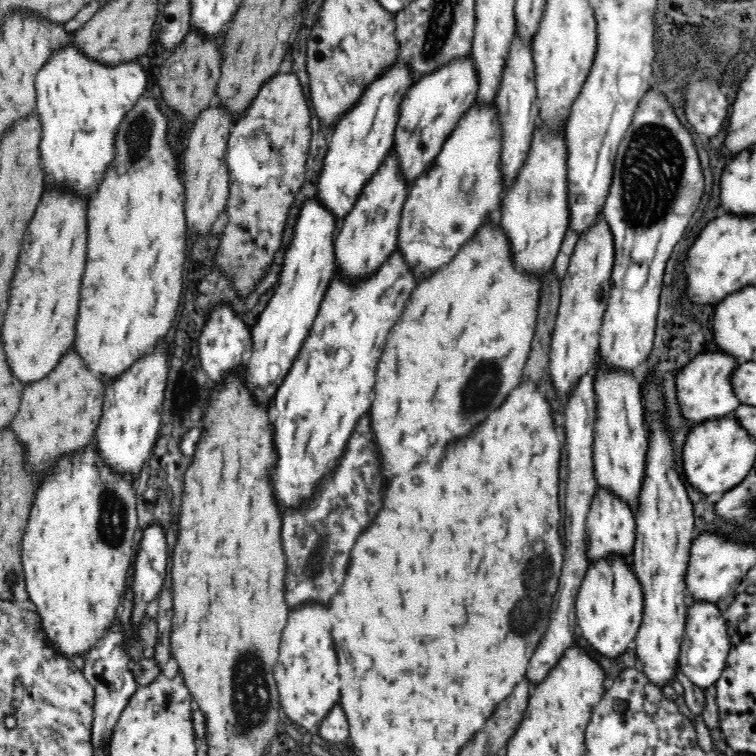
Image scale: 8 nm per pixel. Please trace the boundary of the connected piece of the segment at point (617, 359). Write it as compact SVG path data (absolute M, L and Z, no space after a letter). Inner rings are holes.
M650 87L638 101L632 122L615 154L612 184L606 196L603 214L615 241L615 263L611 274L611 292L600 330L599 352L608 365L633 370L648 359L655 338L661 290L666 264L674 246L680 242L690 218L704 194L704 176L694 139L676 115L672 102L658 87Z

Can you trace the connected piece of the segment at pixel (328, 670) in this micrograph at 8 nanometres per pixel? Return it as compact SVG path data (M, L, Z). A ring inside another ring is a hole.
M304 602L290 610L288 624L280 640L278 664L274 670L284 720L297 723L312 733L316 732L320 720L324 718L322 714L326 712L326 708L330 710L332 704L336 704L340 698L336 648L332 640L332 632L324 630L324 628L330 628L334 620L330 608L332 606L320 604L320 602ZM312 628L318 628L318 630L312 630ZM310 714L318 714L318 716L310 716Z

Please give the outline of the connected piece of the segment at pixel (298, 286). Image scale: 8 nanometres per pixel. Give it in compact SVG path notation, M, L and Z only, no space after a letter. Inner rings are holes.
M316 195L308 198L298 212L273 295L251 329L253 345L246 359L246 381L256 399L264 405L272 400L295 354L306 340L336 271L334 245L339 225L340 220Z

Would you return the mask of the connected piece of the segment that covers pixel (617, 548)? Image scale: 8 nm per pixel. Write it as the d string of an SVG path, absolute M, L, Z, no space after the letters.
M598 486L591 500L586 519L588 534L587 555L590 562L612 553L630 556L635 543L635 514L628 501L610 491L608 487Z

